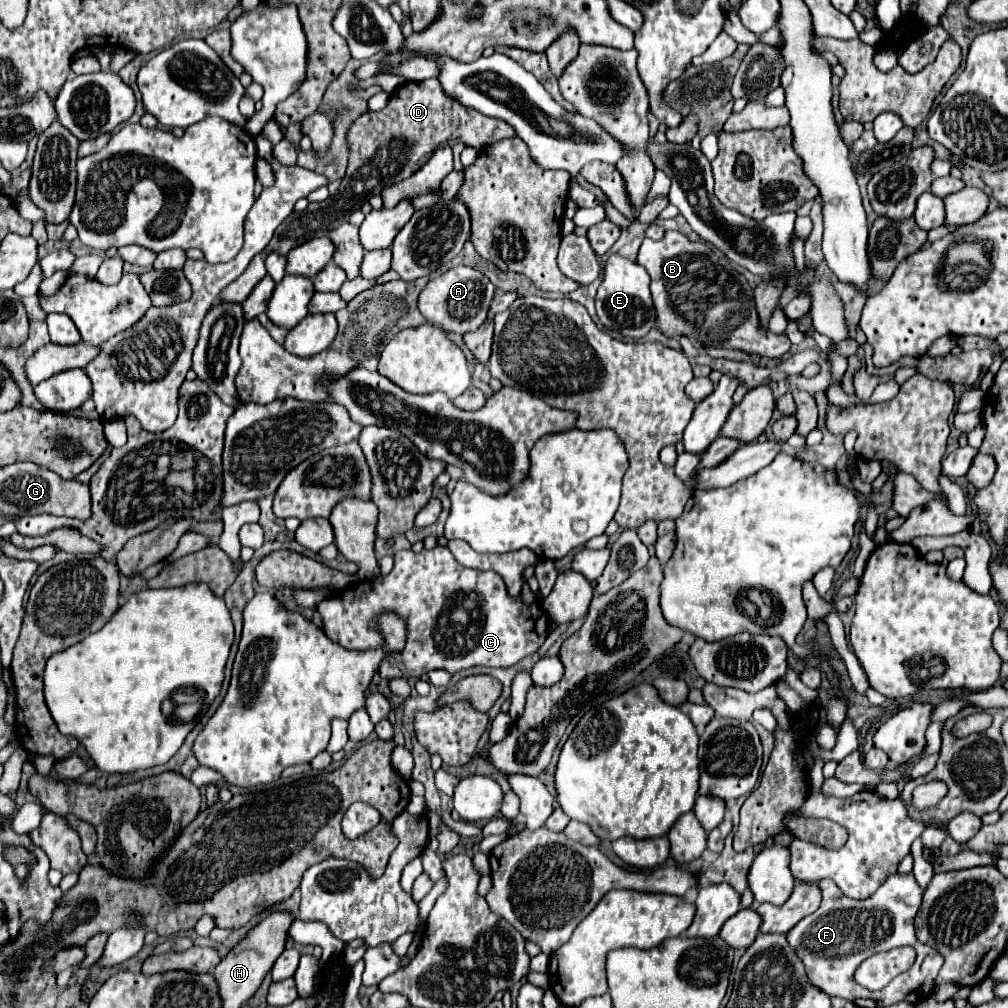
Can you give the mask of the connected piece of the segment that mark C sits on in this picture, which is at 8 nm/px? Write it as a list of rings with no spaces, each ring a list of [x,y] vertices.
[[[436,545],[434,549],[422,549],[420,553],[414,553],[412,549],[408,551],[398,551],[394,555],[394,569],[388,575],[380,575],[374,581],[356,581],[348,585],[346,589],[338,591],[336,595],[330,595],[328,599],[318,603],[318,613],[324,623],[324,633],[340,643],[342,647],[358,647],[358,649],[368,649],[368,647],[378,647],[382,643],[380,633],[376,633],[374,619],[382,611],[396,611],[408,621],[408,643],[404,651],[396,655],[388,655],[384,663],[380,665],[380,675],[384,679],[420,679],[424,673],[432,669],[446,669],[450,673],[462,671],[466,667],[474,665],[484,665],[484,667],[512,667],[524,657],[536,653],[540,645],[548,637],[548,617],[536,619],[534,609],[536,603],[524,603],[522,595],[510,597],[506,591],[504,581],[500,575],[494,571],[478,571],[478,569],[468,569],[462,567],[454,555],[450,553],[448,547]]]

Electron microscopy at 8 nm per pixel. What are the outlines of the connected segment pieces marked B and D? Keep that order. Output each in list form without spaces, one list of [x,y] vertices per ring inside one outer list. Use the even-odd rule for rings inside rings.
[[[666,231],[662,241],[652,241],[644,237],[644,243],[638,253],[638,263],[648,271],[652,285],[652,299],[658,315],[658,329],[664,331],[668,337],[688,335],[696,347],[724,347],[724,349],[740,349],[746,353],[754,353],[760,357],[778,359],[790,351],[790,339],[782,333],[768,333],[760,327],[760,319],[754,305],[754,291],[748,285],[746,277],[738,273],[724,255],[718,255],[704,243],[692,243],[678,231]]]
[[[424,79],[424,81],[408,81],[404,85],[400,85],[392,95],[388,105],[374,113],[368,111],[366,115],[358,117],[354,121],[354,125],[348,131],[348,141],[350,141],[350,163],[348,163],[348,171],[346,177],[340,181],[340,189],[334,197],[328,197],[326,201],[320,203],[310,203],[302,213],[292,213],[288,219],[284,219],[284,223],[276,229],[276,235],[272,237],[270,245],[252,259],[252,263],[248,265],[248,269],[244,271],[244,275],[240,275],[240,279],[236,279],[236,283],[230,283],[222,293],[218,303],[242,303],[252,289],[258,285],[258,281],[266,275],[266,267],[264,267],[264,259],[274,253],[274,251],[282,251],[284,255],[298,247],[300,243],[306,243],[308,239],[314,237],[324,237],[328,235],[328,231],[336,229],[338,225],[342,225],[344,221],[350,219],[350,215],[360,209],[364,205],[364,201],[368,201],[372,195],[380,195],[380,191],[392,183],[398,183],[406,177],[410,177],[412,173],[416,173],[438,147],[446,147],[446,145],[454,145],[454,143],[464,143],[476,149],[482,149],[486,145],[494,145],[502,139],[510,139],[516,137],[516,131],[500,121],[500,119],[490,119],[486,115],[480,115],[478,111],[460,107],[460,103],[456,103],[456,99],[448,99],[442,91],[440,91],[440,83],[436,79]],[[384,139],[384,143],[390,143],[392,139],[402,139],[410,145],[410,151],[404,155],[404,159],[394,159],[394,155],[384,153],[380,149],[380,141]]]

